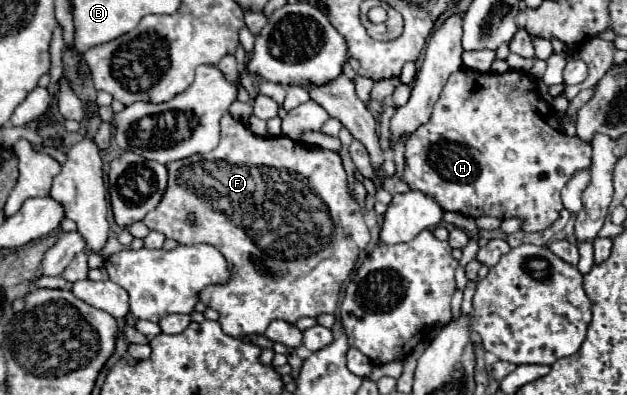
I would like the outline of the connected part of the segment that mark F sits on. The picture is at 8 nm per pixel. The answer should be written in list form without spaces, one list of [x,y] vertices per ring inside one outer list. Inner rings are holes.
[[[227,113],[221,119],[221,141],[219,141],[217,149],[213,149],[211,153],[205,153],[205,155],[193,155],[193,157],[175,161],[171,165],[167,165],[167,169],[169,169],[167,193],[161,199],[159,207],[147,213],[143,223],[151,231],[163,233],[167,239],[175,239],[179,245],[207,243],[207,245],[213,245],[221,251],[221,255],[227,259],[227,265],[231,269],[231,279],[227,283],[217,283],[217,285],[211,285],[211,287],[205,287],[203,291],[199,291],[199,301],[219,313],[219,323],[221,323],[221,327],[227,335],[231,335],[231,337],[247,337],[247,335],[257,335],[257,333],[261,335],[261,333],[265,333],[267,325],[275,319],[283,319],[287,323],[297,323],[297,319],[301,319],[301,317],[317,317],[321,313],[333,313],[335,311],[341,285],[351,277],[359,253],[369,243],[369,229],[363,221],[359,205],[353,201],[353,197],[347,189],[347,173],[345,173],[343,161],[337,153],[309,149],[307,145],[303,145],[303,143],[299,145],[297,141],[287,139],[283,135],[279,135],[279,137],[257,137],[241,121],[233,119]],[[189,213],[195,213],[195,217],[197,217],[195,225],[187,225],[185,219],[187,219]]]

